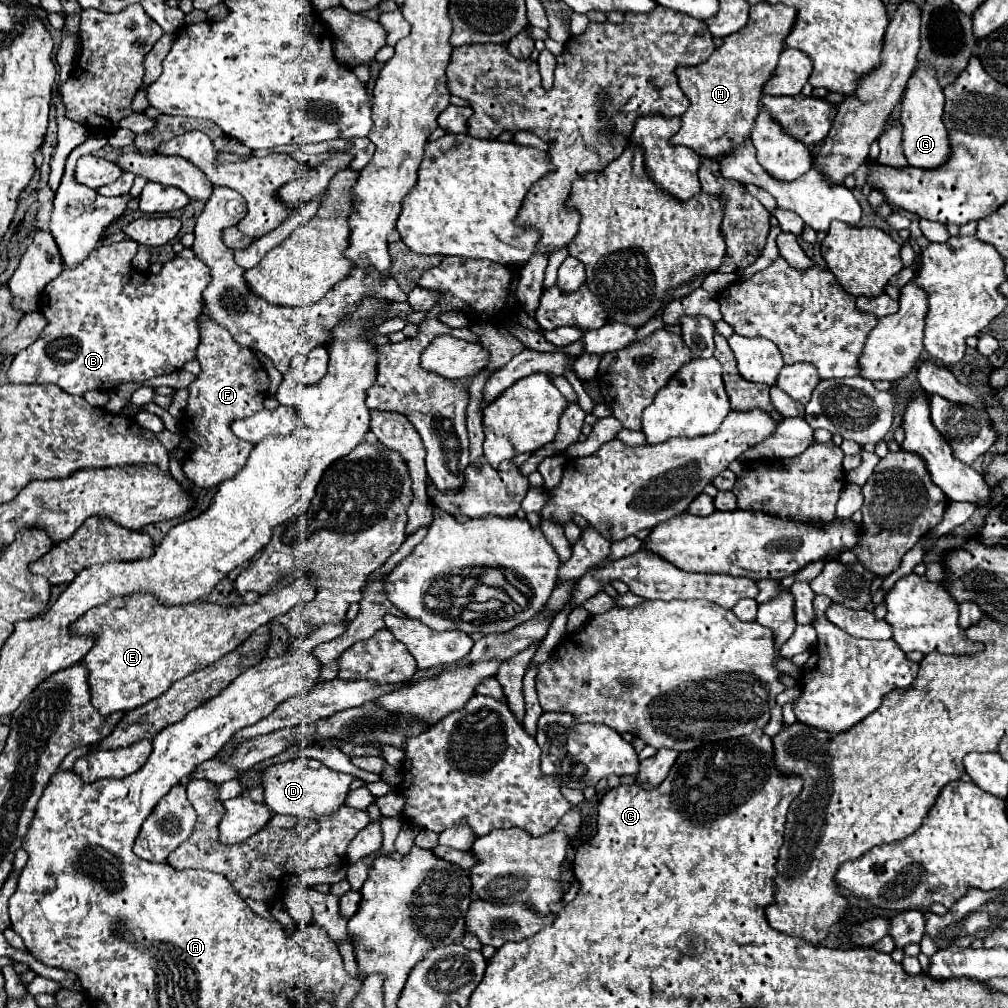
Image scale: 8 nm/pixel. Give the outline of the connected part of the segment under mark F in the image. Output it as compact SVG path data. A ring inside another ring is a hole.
M206 309L196 321L200 333L196 359L202 371L188 385L188 407L180 417L184 437L192 443L186 451L182 469L198 489L210 491L222 481L236 477L246 465L254 445L240 441L230 431L230 425L264 409L264 393L268 391L270 379L264 365L254 357L254 351L238 345L232 335L228 335L226 329L206 313Z

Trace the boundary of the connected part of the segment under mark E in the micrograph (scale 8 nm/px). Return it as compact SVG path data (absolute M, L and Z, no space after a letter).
M298 577L276 593L262 595L256 605L240 605L240 609L212 603L162 607L148 595L112 599L84 613L70 627L74 637L94 637L94 647L82 659L82 665L88 669L90 703L102 717L128 713L168 691L178 679L216 663L240 647L258 627L288 613L300 601L312 601L314 595L316 585L308 577Z

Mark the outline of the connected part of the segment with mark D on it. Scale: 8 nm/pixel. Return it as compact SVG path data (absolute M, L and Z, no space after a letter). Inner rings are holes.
M292 759L286 763L270 765L264 777L266 805L278 815L292 815L304 819L330 817L344 805L352 779L352 775L328 769L316 759Z

